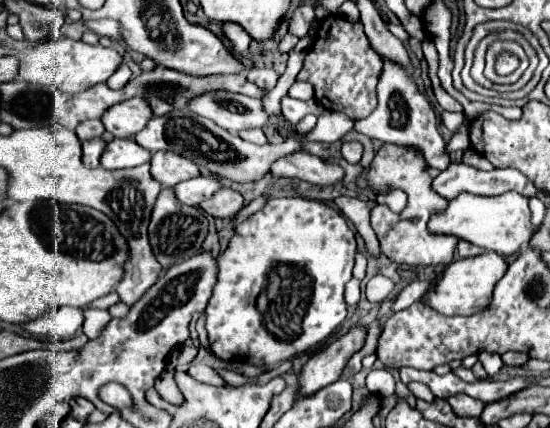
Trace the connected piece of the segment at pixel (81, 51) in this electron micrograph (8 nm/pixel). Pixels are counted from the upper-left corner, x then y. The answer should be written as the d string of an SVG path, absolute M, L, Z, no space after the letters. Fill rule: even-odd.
M57 38L53 42L41 42L37 48L31 48L23 54L19 54L21 68L17 74L17 80L21 82L33 82L43 86L55 86L57 90L65 94L79 94L93 84L107 82L107 78L121 66L123 58L115 48L105 48L101 44L91 46L83 40L71 40L71 38Z

